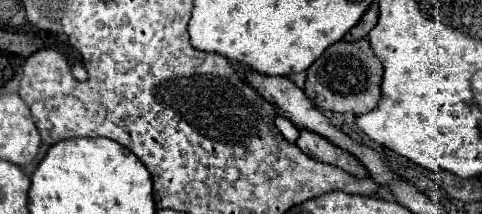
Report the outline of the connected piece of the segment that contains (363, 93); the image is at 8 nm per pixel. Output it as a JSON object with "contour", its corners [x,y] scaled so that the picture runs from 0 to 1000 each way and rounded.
{"contour":[[[761,182],[737,201],[703,192],[678,220],[674,248],[641,313],[633,379],[633,444],[662,509],[753,537],[786,491],[790,379],[795,379],[795,304],[770,238]]]}

